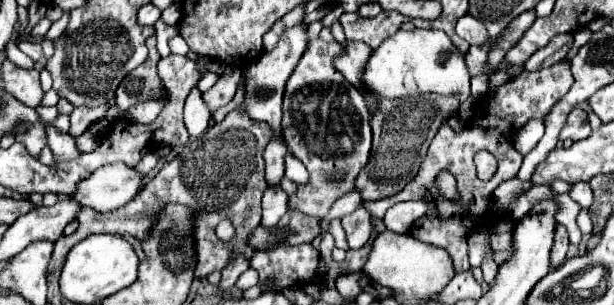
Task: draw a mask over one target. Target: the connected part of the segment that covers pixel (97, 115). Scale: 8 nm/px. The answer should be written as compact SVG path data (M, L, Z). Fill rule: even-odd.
M110 104L100 106L100 108L74 108L74 114L70 114L70 136L78 138L82 136L90 124L102 120L106 116L106 110L110 108Z

